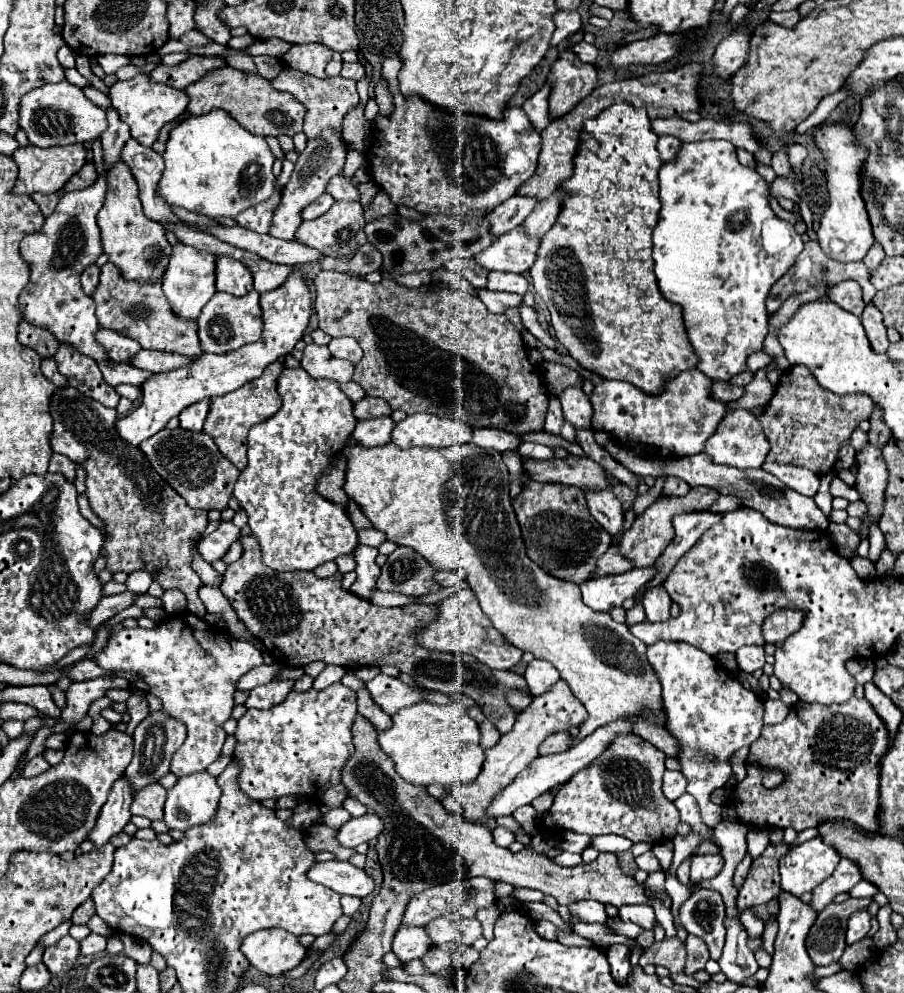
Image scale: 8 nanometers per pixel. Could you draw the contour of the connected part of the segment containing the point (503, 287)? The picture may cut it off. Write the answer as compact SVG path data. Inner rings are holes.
M490 271L488 273L488 285L490 291L510 291L510 293L526 293L530 283L520 273L502 273L502 271Z

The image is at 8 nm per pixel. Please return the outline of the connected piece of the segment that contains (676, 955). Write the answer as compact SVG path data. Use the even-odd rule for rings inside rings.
M670 937L656 941L652 947L648 947L638 963L642 967L648 963L664 965L670 973L684 973L686 955L686 943L682 943L678 937Z

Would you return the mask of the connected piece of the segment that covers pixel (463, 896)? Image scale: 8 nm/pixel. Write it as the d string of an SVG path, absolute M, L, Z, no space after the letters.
M472 877L472 879L462 879L462 881L454 879L454 881L446 881L442 885L428 887L426 891L418 893L416 897L412 897L408 907L406 907L406 913L404 913L400 925L404 925L404 927L408 927L408 925L424 927L432 919L444 917L446 913L456 913L456 911L460 915L464 915L464 917L474 919L478 909L492 907L492 905L496 905L496 901L498 901L498 897L494 893L494 881L490 881L488 877Z

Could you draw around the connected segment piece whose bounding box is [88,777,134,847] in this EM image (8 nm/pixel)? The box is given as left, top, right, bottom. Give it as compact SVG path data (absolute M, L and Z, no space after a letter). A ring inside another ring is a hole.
M118 779L108 795L108 801L104 803L104 807L100 809L98 821L94 825L94 829L88 835L88 841L94 843L94 847L102 847L110 841L112 835L120 833L126 823L130 823L130 803L132 803L132 793L130 793L130 785L126 779Z

